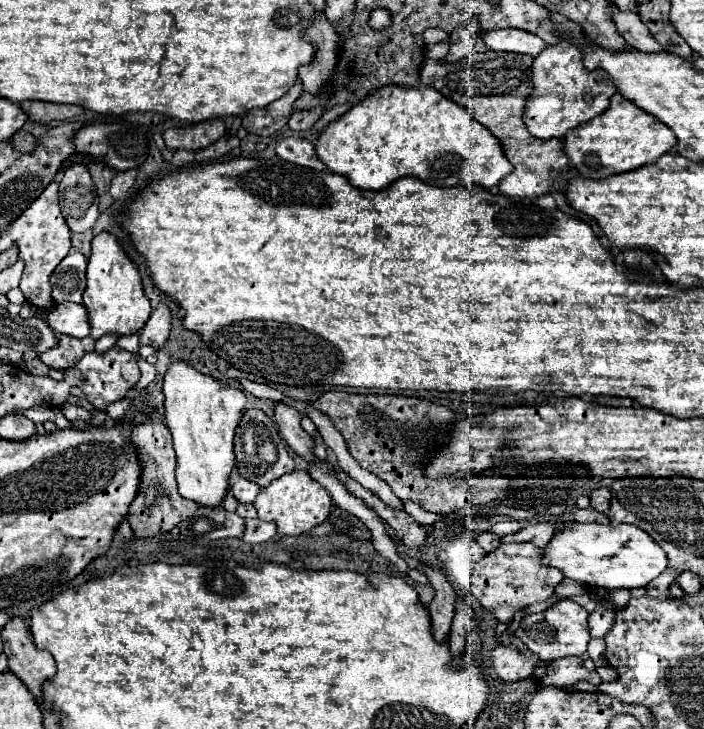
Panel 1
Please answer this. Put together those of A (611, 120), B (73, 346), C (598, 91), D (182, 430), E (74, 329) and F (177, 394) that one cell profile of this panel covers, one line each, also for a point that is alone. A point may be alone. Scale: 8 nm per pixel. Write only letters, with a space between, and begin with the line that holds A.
A
B
C
D F
E

